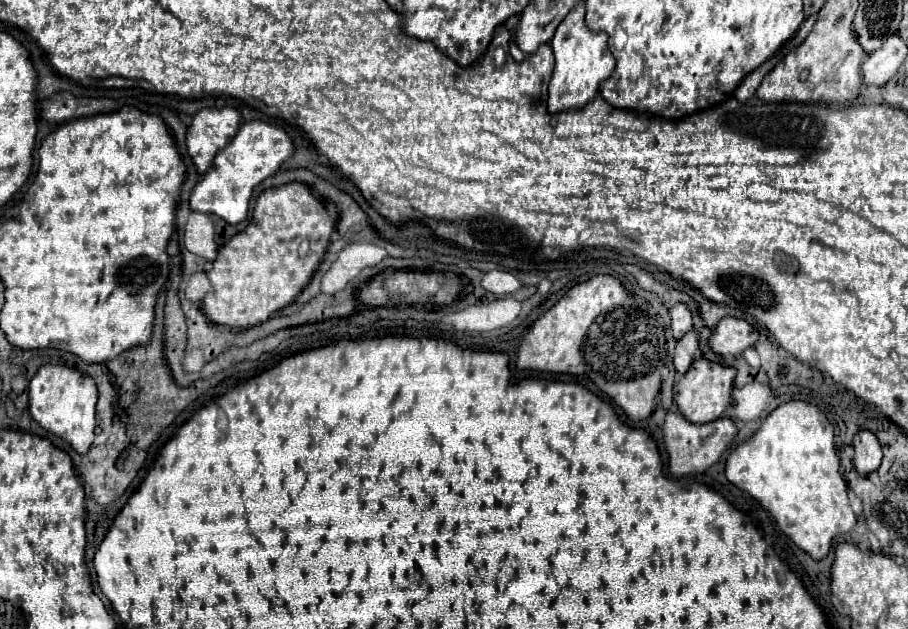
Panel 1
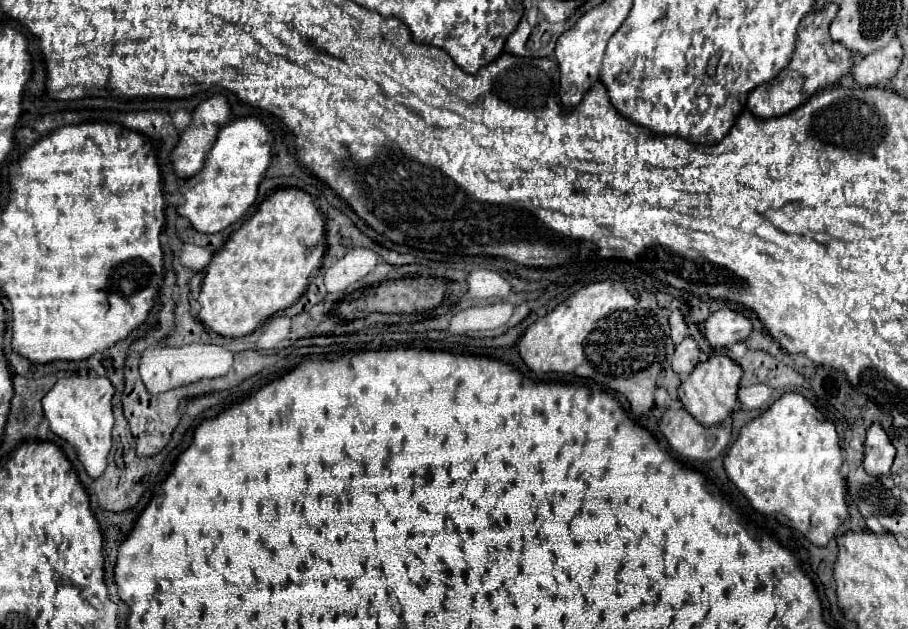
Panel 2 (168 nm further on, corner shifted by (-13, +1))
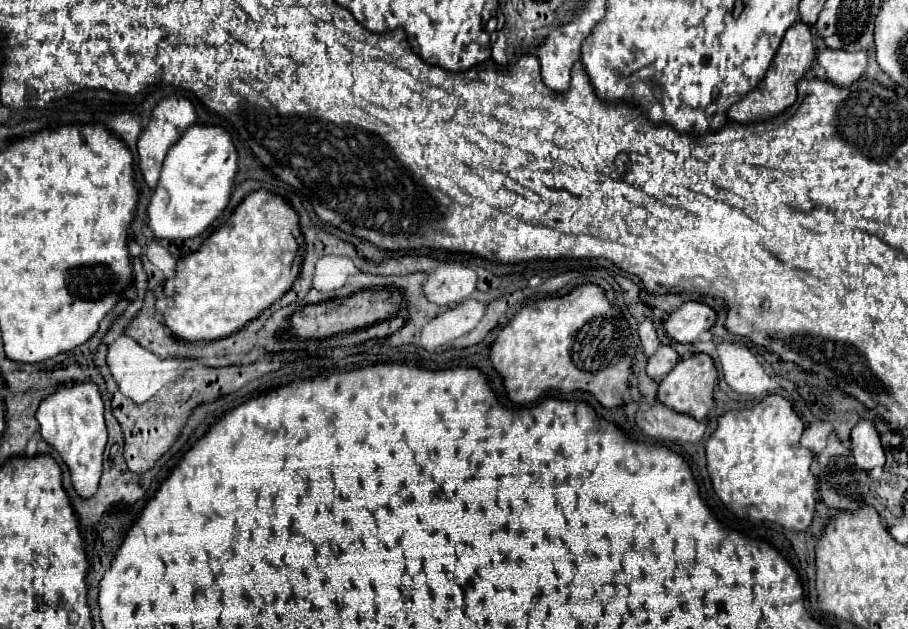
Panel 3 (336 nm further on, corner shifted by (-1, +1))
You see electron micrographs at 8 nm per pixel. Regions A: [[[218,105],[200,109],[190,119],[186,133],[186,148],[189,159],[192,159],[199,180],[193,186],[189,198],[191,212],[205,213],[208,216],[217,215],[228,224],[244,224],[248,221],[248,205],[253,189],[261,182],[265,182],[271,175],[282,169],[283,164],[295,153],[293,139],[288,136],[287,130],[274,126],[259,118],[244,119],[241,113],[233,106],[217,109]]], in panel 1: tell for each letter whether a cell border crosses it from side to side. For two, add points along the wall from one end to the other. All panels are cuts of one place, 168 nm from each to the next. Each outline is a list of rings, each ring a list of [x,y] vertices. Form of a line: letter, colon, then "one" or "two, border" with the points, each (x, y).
A: two, border (244, 119), (239, 124), (233, 137), (214, 155), (210, 165), (200, 176)

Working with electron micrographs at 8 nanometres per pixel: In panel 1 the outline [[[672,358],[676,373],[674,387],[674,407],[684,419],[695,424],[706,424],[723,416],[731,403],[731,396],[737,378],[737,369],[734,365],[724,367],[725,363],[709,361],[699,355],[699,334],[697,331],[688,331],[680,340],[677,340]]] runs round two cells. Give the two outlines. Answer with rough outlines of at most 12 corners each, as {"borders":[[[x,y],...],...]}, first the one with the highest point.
{"borders":[[[699,334],[677,341],[671,358],[679,379],[699,355]],[[698,356],[676,379],[674,407],[706,424],[723,416],[734,365]]]}

